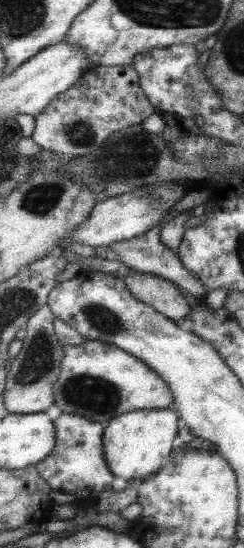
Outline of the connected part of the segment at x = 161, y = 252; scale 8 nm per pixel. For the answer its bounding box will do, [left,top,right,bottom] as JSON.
[111,220,207,299]

